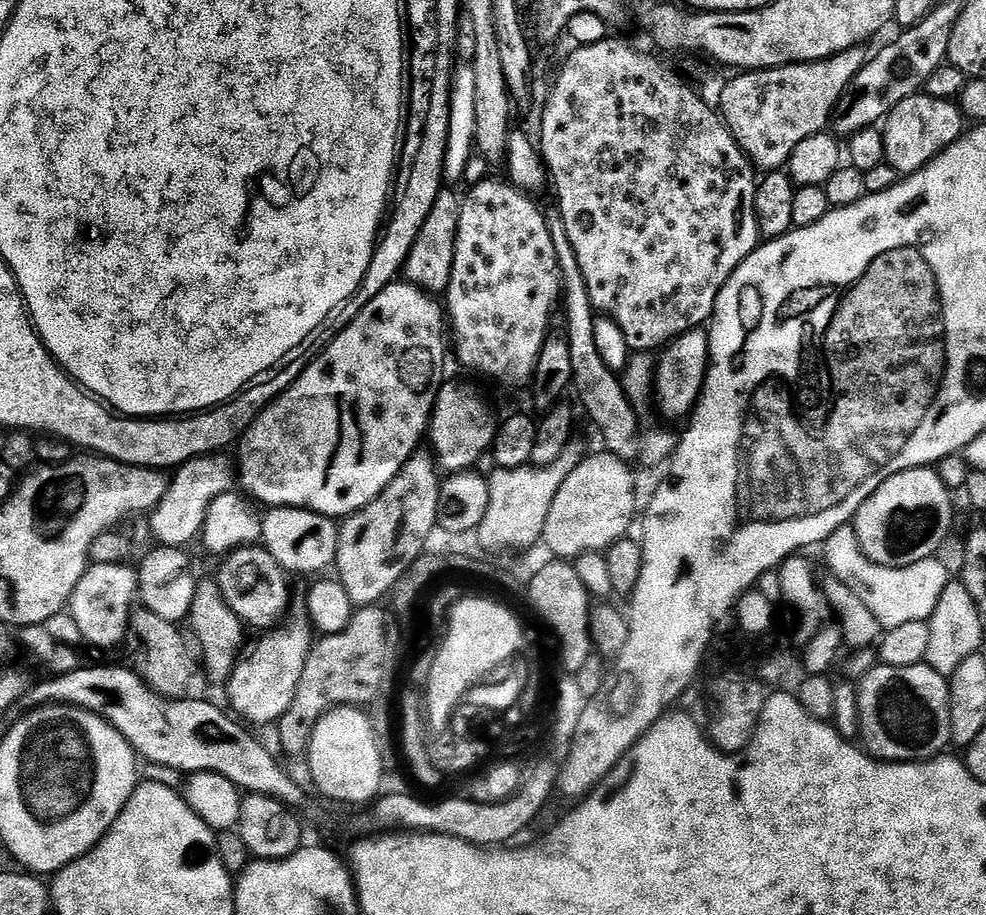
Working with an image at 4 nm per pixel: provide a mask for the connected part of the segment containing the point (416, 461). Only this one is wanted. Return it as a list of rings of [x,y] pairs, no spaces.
[[[425,450],[417,451],[415,455],[411,457],[404,464],[402,472],[392,480],[390,486],[386,488],[378,496],[374,502],[368,504],[363,508],[363,510],[352,513],[351,516],[347,517],[339,527],[340,529],[340,536],[339,536],[339,548],[336,551],[336,562],[334,565],[335,571],[338,570],[336,573],[337,579],[339,580],[340,584],[346,590],[346,592],[350,595],[352,603],[355,607],[371,607],[381,603],[381,600],[386,594],[387,596],[394,590],[396,587],[397,581],[400,577],[403,576],[405,571],[409,569],[411,563],[416,561],[421,554],[427,551],[428,546],[426,546],[433,530],[437,529],[439,525],[439,515],[440,515],[440,496],[441,496],[441,488],[442,488],[442,474],[437,462],[437,459],[428,451],[428,453],[424,452]]]

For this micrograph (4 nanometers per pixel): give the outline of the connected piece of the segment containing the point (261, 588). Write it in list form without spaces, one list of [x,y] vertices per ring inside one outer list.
[[[263,546],[237,548],[223,557],[218,579],[228,605],[249,629],[271,630],[285,619],[290,608],[288,580],[279,562]]]

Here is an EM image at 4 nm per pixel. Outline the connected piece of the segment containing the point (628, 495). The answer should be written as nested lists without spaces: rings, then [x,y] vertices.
[[[599,451],[586,455],[574,474],[562,483],[561,490],[554,498],[553,505],[550,506],[542,540],[544,544],[548,543],[553,557],[575,558],[587,552],[604,552],[631,533],[628,531],[632,528],[632,519],[635,516],[637,519],[638,508],[636,512],[636,480],[628,469],[631,468],[629,461],[618,458],[610,451]]]

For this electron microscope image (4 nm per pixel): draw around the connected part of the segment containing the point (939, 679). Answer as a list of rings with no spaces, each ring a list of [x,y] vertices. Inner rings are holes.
[[[877,663],[876,668],[867,672],[863,680],[859,681],[856,701],[860,711],[859,739],[877,761],[933,760],[947,749],[944,747],[952,744],[949,681],[927,663],[914,666],[886,666]]]

